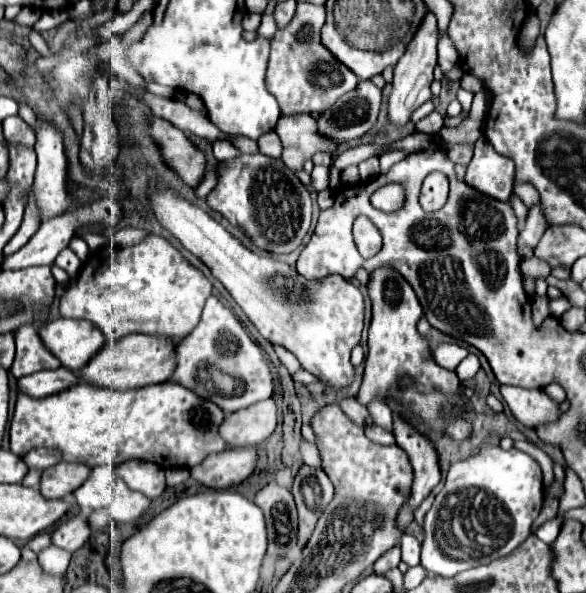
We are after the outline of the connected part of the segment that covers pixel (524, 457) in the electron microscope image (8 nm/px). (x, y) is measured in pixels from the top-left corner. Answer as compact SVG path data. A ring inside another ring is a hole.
M488 442L478 454L450 466L446 484L436 496L432 508L424 516L422 566L438 576L456 576L468 568L490 564L514 552L532 532L532 522L538 518L544 500L540 466L524 452L510 448L502 450L496 442Z

